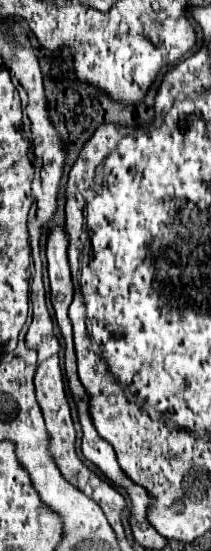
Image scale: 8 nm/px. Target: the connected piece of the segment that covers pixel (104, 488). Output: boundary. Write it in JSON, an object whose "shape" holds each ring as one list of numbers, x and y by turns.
{"shape":[[51,356,47,360,43,360,35,372,35,392,37,392,37,402,41,406,43,418,45,418,45,426,47,426,47,434,49,434,49,450,51,456,61,472,61,476,73,484,75,488,79,488,85,496,89,496,91,500,95,500,99,506,103,502,111,504,111,502,119,502,119,492,105,480,101,480,93,470,89,470,77,456,75,452,75,428,73,428,73,420,71,420,71,410,69,410,69,402,67,402,67,394,65,394,65,384,63,384,63,374,61,374,61,366,59,366,59,358]]}

